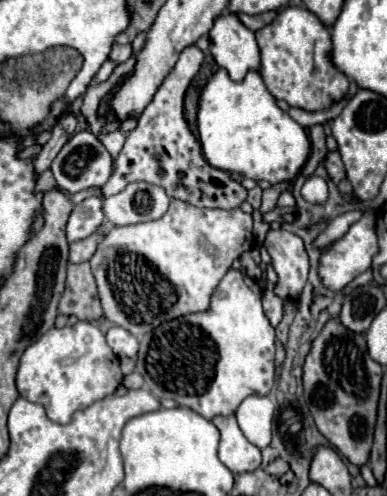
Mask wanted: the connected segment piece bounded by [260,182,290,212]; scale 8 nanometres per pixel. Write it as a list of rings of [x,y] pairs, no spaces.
[[[278,182],[278,184],[272,184],[268,190],[264,190],[260,210],[262,210],[262,212],[270,212],[270,210],[276,206],[278,196],[280,196],[288,186],[290,186],[290,182]]]

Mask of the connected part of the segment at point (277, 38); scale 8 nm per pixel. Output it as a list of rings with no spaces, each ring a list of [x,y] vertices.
[[[288,6],[280,10],[268,28],[256,32],[256,40],[262,52],[260,76],[274,98],[286,100],[290,106],[306,112],[320,112],[338,104],[348,92],[348,76],[332,62],[330,30],[304,6]]]

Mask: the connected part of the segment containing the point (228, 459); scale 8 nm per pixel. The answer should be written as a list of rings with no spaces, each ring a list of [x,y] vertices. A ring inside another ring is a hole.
[[[216,416],[212,420],[220,432],[220,462],[234,474],[252,472],[260,466],[260,450],[246,440],[234,416]]]

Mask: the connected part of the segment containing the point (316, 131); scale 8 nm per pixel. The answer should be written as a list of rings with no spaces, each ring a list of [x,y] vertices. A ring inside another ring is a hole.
[[[316,124],[316,126],[312,126],[310,128],[310,142],[312,142],[312,154],[310,154],[310,158],[308,158],[308,162],[306,162],[306,166],[302,168],[302,176],[312,176],[312,172],[316,170],[316,166],[320,164],[320,162],[324,162],[324,158],[326,158],[326,154],[328,154],[328,150],[326,150],[326,136],[324,136],[324,128],[322,128],[322,124]]]

